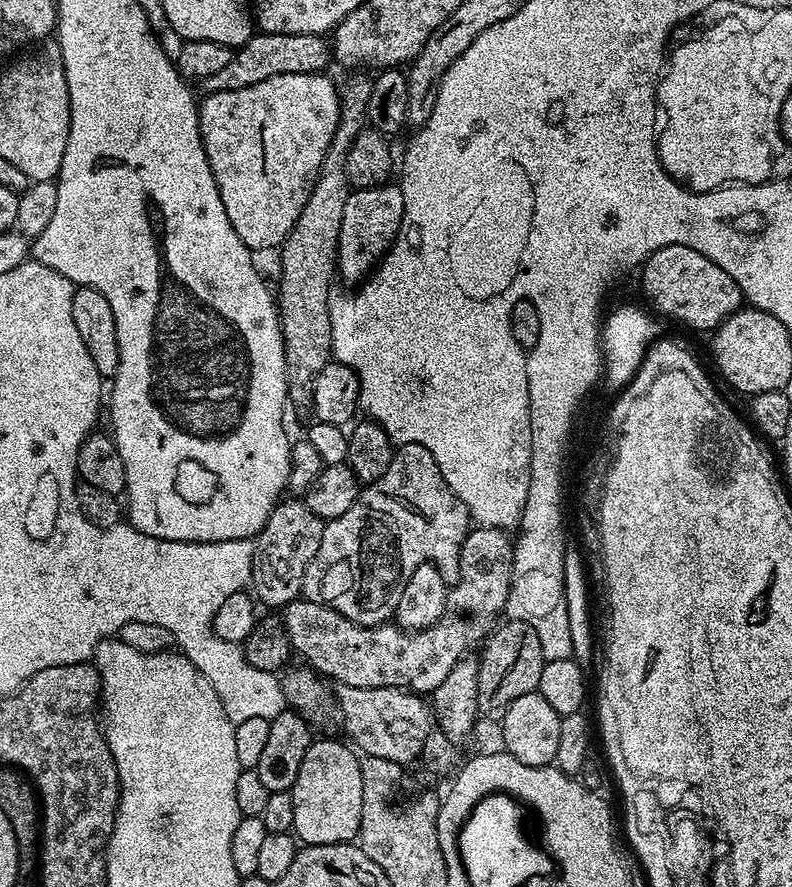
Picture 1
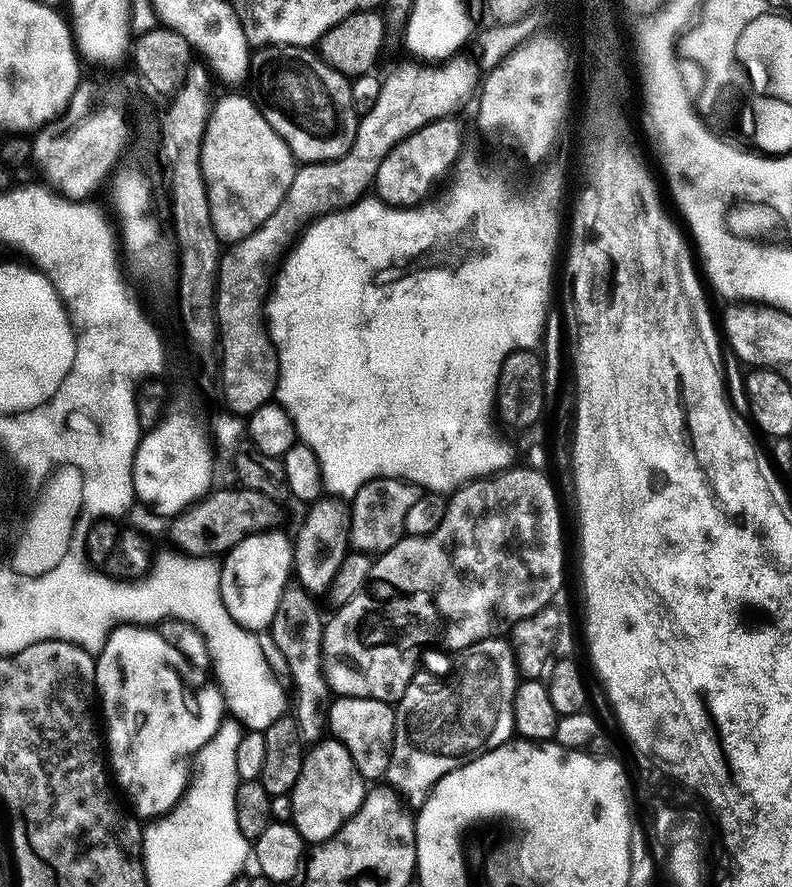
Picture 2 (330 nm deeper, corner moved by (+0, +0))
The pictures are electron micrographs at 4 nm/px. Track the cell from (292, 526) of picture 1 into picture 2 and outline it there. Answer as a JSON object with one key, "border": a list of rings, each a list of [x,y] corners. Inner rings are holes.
{"border":[[[299,582],[288,583],[282,590],[282,598],[278,598],[278,610],[274,610],[270,629],[274,643],[282,650],[286,662],[290,665],[287,675],[296,686],[294,715],[300,733],[308,742],[321,739],[326,728],[326,709],[330,703],[330,689],[328,679],[324,677],[324,659],[321,650],[326,620],[323,615],[320,617],[320,612],[312,600],[315,600],[313,593],[306,591]]]}

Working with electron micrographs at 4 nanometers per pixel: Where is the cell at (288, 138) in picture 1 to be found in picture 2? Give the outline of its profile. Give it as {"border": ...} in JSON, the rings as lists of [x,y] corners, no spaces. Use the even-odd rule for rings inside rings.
{"border":[[[224,96],[211,105],[200,146],[200,170],[209,199],[210,222],[221,242],[254,234],[286,198],[298,161],[286,142],[266,122],[257,101],[248,96]]]}

